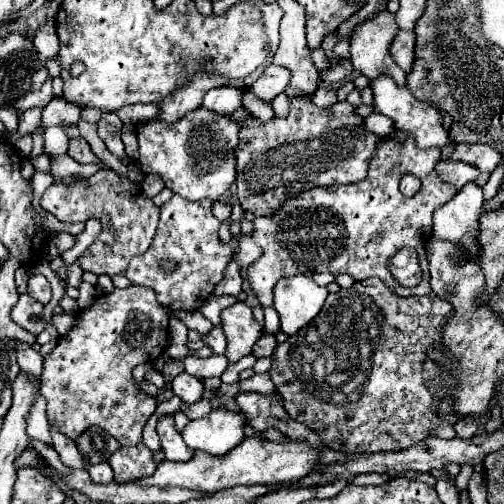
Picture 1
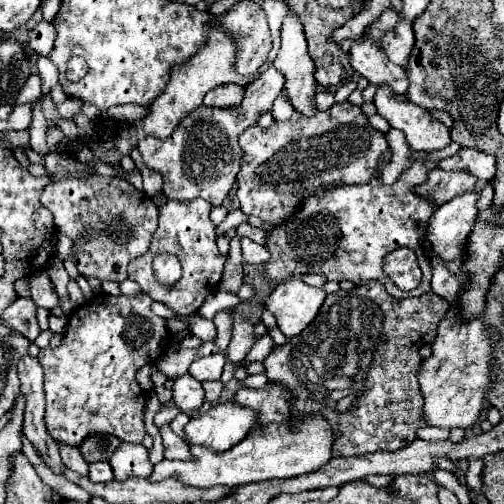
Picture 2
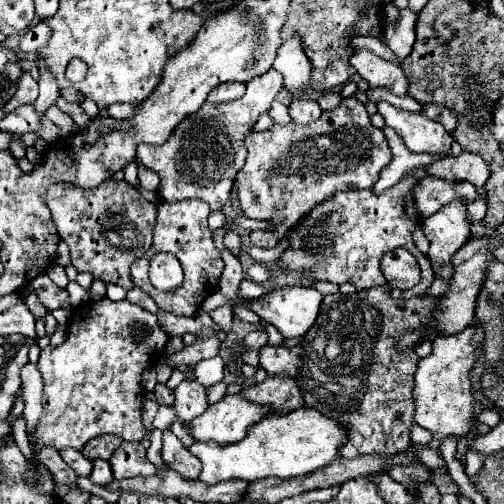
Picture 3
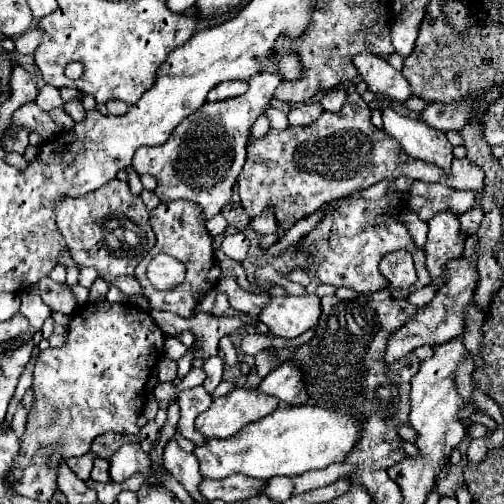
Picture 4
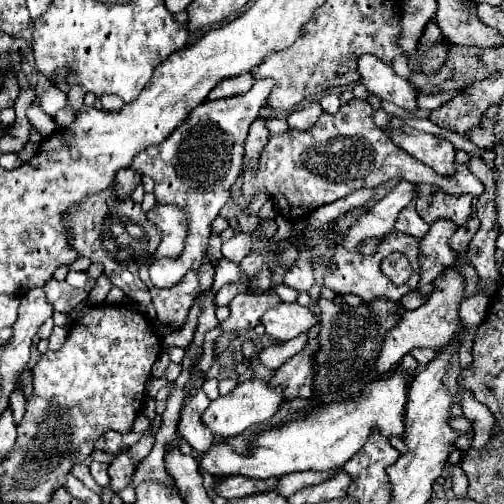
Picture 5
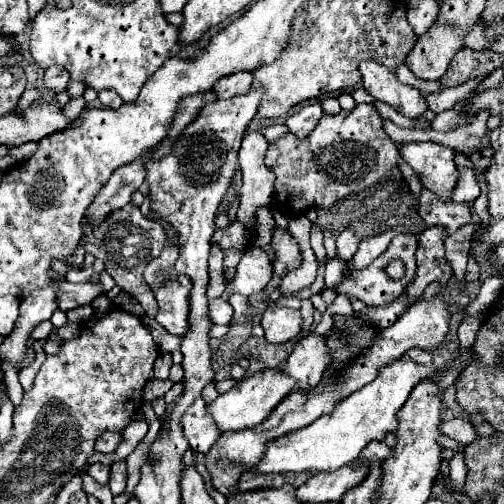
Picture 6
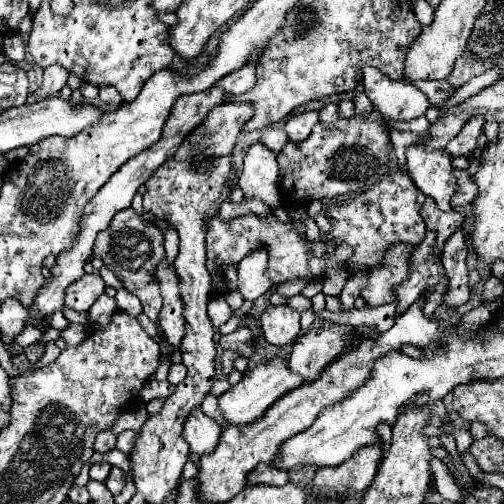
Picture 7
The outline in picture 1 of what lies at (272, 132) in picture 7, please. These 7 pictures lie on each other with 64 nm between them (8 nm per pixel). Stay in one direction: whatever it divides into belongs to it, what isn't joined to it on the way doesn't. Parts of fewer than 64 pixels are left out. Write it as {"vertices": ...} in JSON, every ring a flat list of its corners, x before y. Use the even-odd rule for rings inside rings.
{"vertices":[[284,92,278,94,278,96,272,100,272,110,274,110,276,116,288,116,288,112,290,112,290,98,288,98]]}

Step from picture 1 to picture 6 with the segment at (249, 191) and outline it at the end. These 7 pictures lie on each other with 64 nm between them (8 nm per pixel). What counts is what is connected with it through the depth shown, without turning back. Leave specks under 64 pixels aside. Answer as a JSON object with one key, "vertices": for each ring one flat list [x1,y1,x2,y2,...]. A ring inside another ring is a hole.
{"vertices":[[358,104,352,112,322,116,318,126,304,140,286,134,272,142,266,164,276,172,276,206,288,216,298,216,308,208,328,208,334,202,370,188,396,170,398,152,382,128,384,120,372,104],[460,168,458,170,458,184,452,194,452,202,474,202,480,194,480,186,476,182,472,168]]}

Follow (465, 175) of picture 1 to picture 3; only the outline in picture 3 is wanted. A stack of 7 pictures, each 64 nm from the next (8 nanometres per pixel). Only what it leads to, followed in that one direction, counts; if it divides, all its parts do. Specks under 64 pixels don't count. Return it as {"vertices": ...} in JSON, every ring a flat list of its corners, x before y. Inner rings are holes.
{"vertices":[[422,178,418,180,414,192,416,208,420,212,420,218,426,220,434,212,438,212,444,204,450,204,452,200,464,200,464,204,476,200,476,188,468,182,446,182,440,178]]}

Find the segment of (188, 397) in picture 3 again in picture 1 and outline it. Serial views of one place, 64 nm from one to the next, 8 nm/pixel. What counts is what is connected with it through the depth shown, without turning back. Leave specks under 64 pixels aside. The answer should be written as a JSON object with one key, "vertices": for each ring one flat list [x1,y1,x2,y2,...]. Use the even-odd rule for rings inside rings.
{"vertices":[[180,374,172,380,172,392,184,402,184,404,194,404,202,398,202,392,204,392,204,386,198,378,190,376,190,374]]}

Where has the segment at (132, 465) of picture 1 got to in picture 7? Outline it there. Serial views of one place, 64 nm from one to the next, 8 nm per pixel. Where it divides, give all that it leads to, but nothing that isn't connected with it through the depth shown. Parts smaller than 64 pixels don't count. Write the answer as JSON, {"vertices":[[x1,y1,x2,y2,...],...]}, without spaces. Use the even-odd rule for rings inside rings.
{"vertices":[[112,466,112,470,110,470,110,476,106,478,106,488,112,492,112,494,120,494,122,492,122,488,124,488,124,472,120,470,120,468,116,468,116,466]]}

